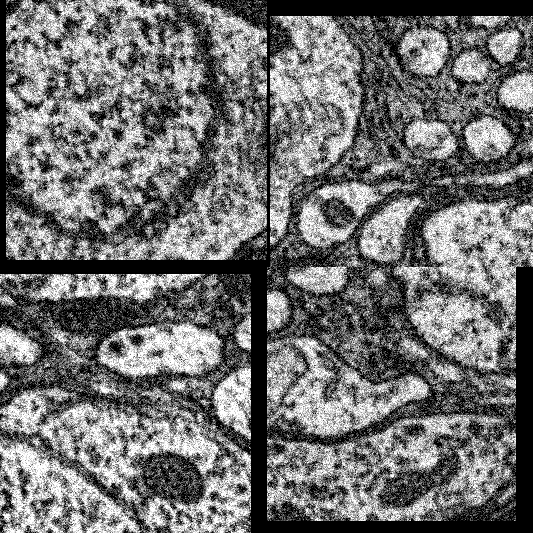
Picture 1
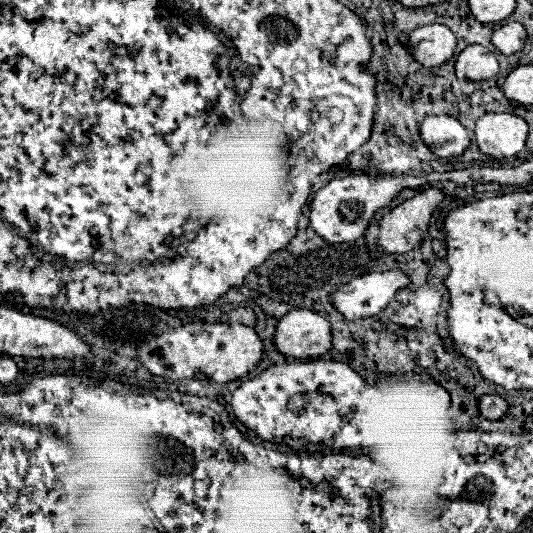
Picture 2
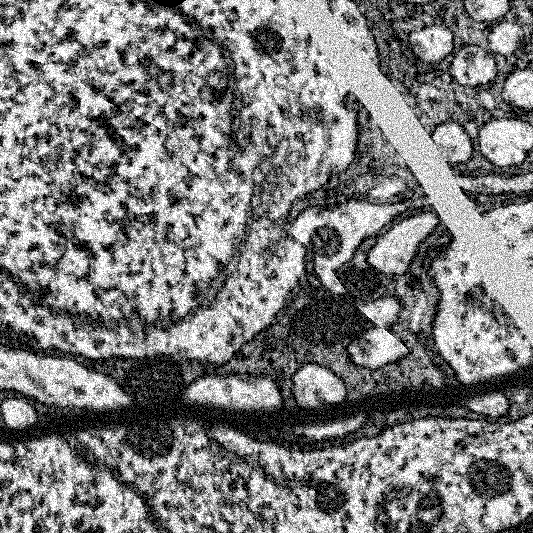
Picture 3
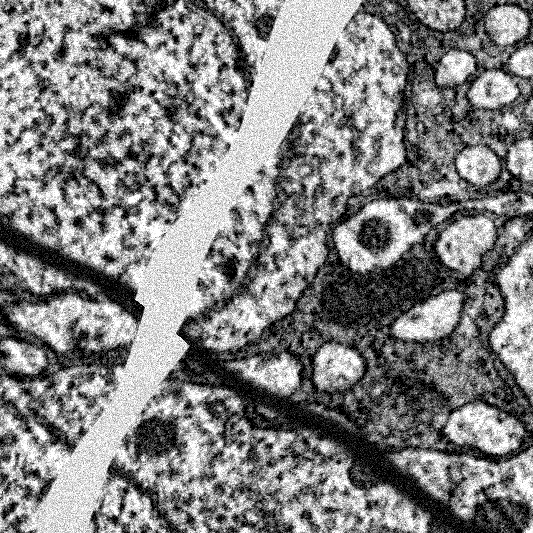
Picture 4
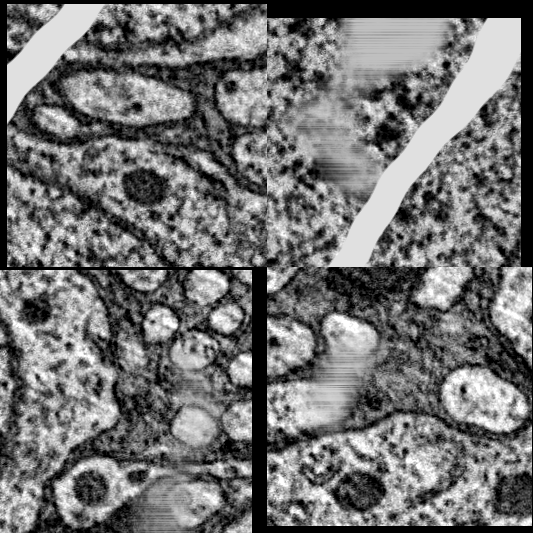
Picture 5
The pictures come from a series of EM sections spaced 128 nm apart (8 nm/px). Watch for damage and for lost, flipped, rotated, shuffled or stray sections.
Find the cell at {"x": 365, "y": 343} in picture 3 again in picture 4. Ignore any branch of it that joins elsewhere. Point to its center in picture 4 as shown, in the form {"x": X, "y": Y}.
{"x": 433, "y": 320}

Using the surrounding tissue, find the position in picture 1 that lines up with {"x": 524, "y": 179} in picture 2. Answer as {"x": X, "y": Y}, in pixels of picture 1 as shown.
{"x": 517, "y": 187}

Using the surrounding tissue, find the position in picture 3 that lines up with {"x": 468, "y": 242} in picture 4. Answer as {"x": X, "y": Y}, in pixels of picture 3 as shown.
{"x": 425, "y": 243}

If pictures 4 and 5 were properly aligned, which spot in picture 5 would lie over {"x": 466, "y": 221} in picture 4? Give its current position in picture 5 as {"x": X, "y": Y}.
{"x": 179, "y": 478}

